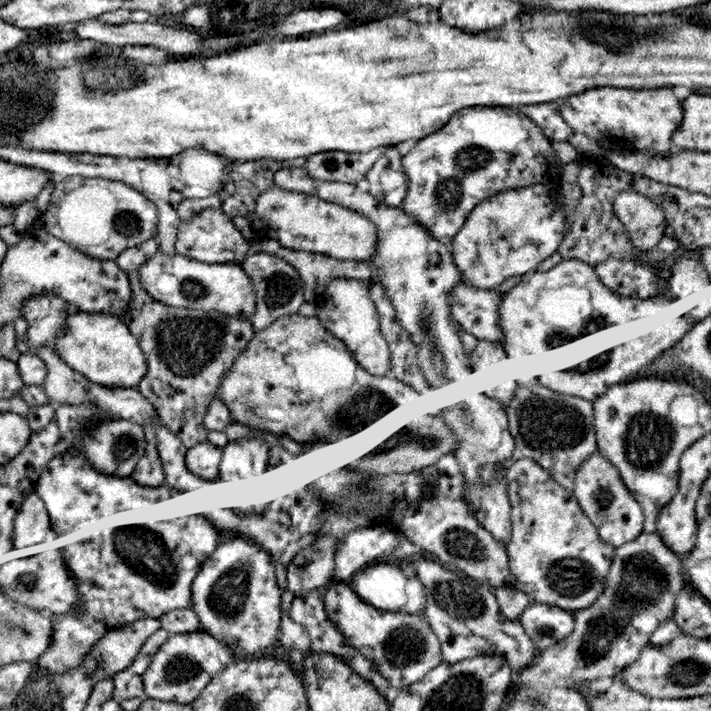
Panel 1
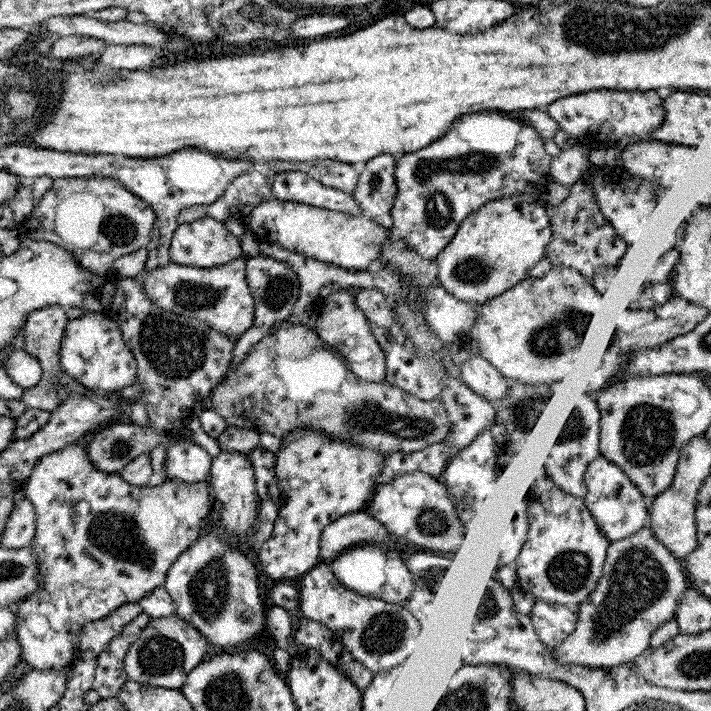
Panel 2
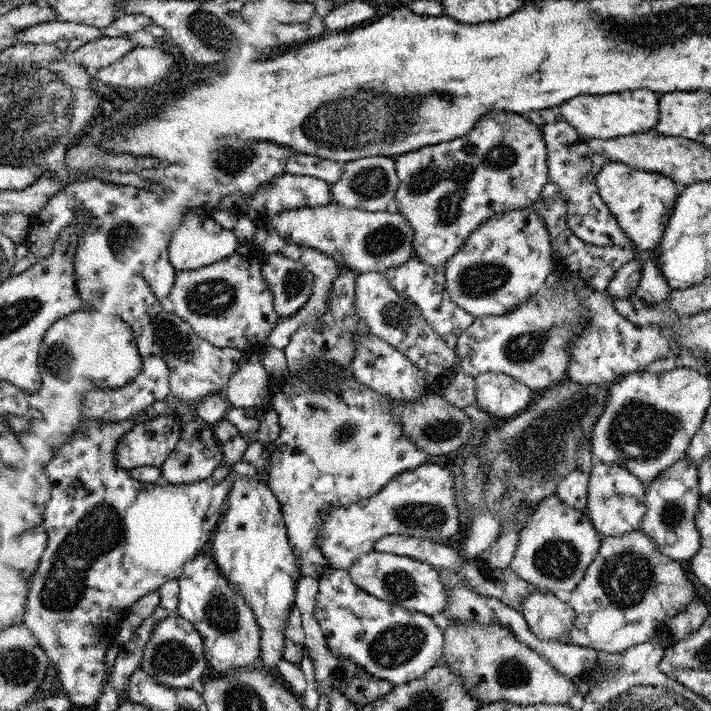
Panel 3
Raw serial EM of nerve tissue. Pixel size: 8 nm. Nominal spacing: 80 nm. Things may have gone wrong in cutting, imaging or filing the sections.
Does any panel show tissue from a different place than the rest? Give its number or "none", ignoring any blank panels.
none

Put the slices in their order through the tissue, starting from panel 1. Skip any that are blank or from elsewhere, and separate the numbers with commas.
1, 2, 3

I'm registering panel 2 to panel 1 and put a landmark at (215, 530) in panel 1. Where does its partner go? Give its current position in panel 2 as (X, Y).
(199, 513)

